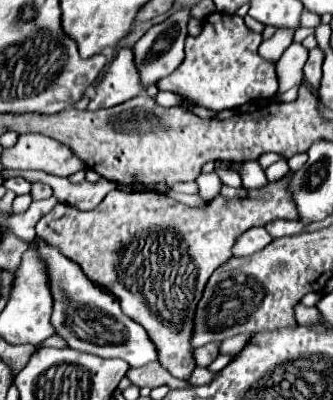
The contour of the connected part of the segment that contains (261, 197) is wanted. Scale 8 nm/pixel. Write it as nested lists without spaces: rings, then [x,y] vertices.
[[[291,173],[281,181],[267,185],[265,189],[233,189],[225,185],[221,195],[215,197],[205,209],[187,207],[163,193],[127,193],[121,189],[113,189],[93,211],[79,211],[71,205],[57,203],[45,217],[41,217],[35,230],[37,236],[57,247],[67,259],[75,261],[87,275],[87,279],[107,289],[121,303],[121,309],[127,317],[145,327],[151,341],[157,345],[161,365],[173,377],[189,379],[195,369],[191,347],[193,317],[203,289],[211,273],[233,257],[231,249],[241,233],[251,227],[261,227],[273,219],[295,217],[295,207],[291,207],[287,187],[283,187],[287,179],[291,179]]]

